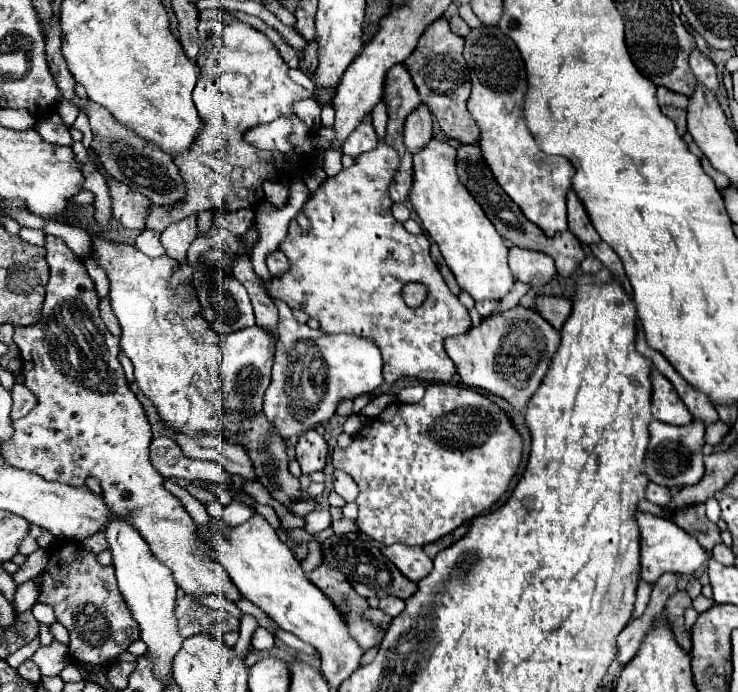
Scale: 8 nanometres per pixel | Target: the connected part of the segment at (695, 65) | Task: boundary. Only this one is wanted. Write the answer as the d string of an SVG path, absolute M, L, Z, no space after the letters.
M695 47L693 53L691 53L691 57L689 57L689 65L691 65L691 71L693 71L697 83L703 85L703 87L707 87L713 95L719 95L721 81L719 81L717 69L715 69L715 63L709 61L709 59Z

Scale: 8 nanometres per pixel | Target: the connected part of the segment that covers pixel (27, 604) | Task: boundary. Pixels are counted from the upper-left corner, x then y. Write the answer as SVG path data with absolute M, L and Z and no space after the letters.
M29 579L23 585L19 585L19 589L15 593L15 607L17 607L17 611L19 613L29 611L35 605L35 601L39 599L39 595L41 595L41 585L35 579Z

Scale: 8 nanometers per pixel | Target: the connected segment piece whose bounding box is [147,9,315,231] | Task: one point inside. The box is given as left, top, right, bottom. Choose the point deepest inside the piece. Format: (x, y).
(224, 173)

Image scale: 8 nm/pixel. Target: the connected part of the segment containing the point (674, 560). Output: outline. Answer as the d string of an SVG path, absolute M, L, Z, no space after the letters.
M637 513L639 529L641 529L641 579L647 583L655 583L663 573L675 575L693 575L697 569L707 565L713 555L695 543L695 537L675 525L671 519L655 517L649 513Z

